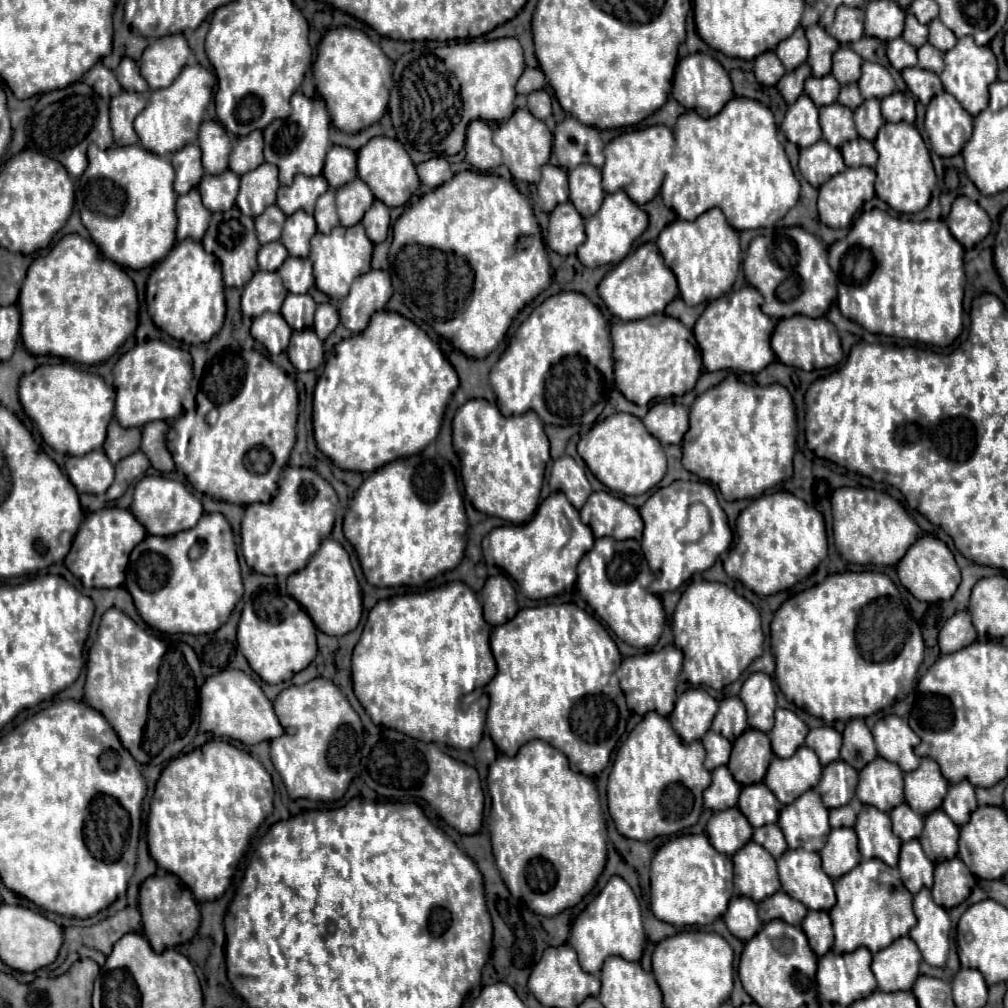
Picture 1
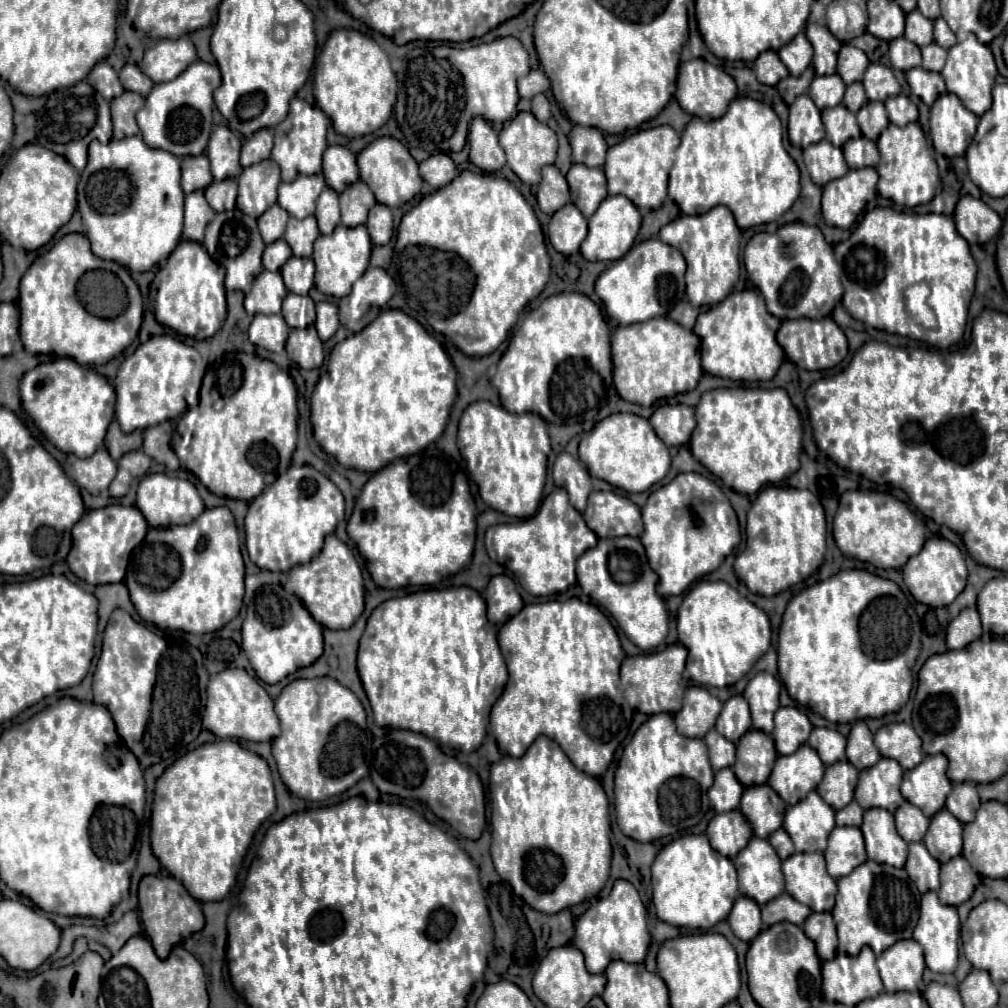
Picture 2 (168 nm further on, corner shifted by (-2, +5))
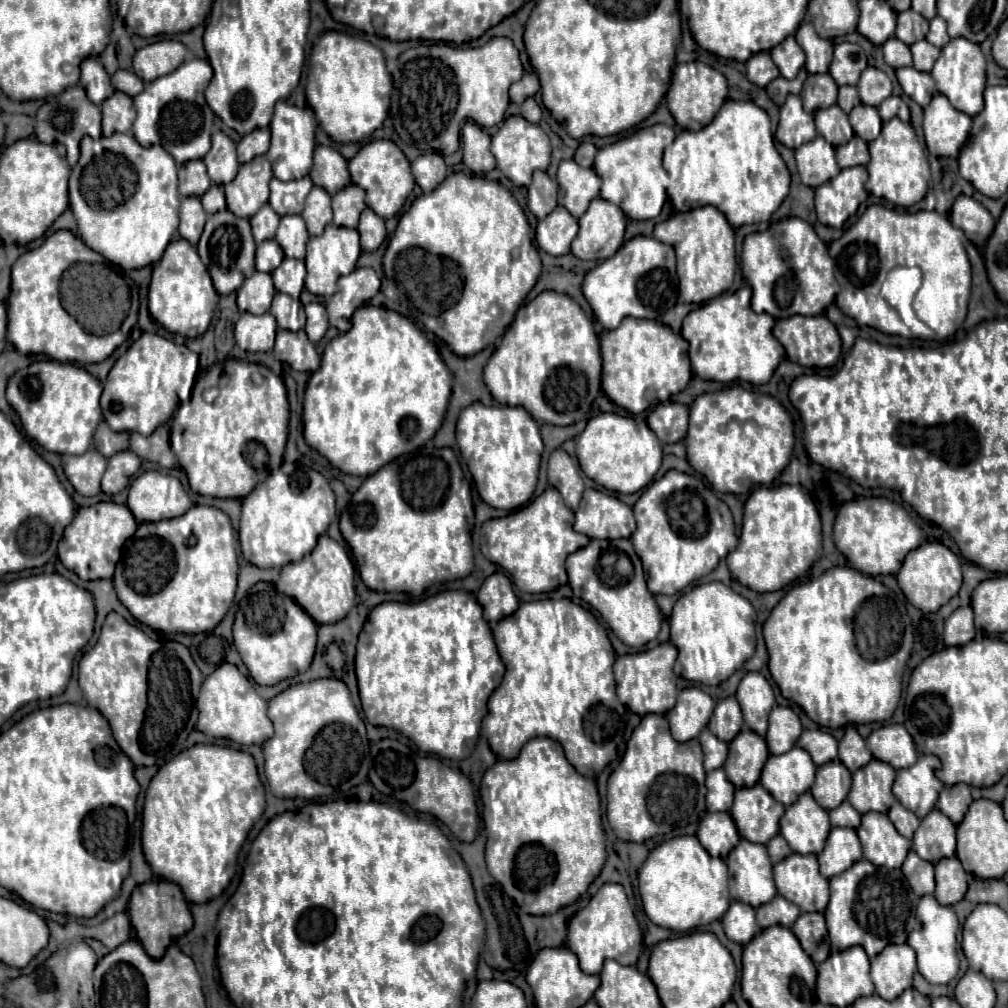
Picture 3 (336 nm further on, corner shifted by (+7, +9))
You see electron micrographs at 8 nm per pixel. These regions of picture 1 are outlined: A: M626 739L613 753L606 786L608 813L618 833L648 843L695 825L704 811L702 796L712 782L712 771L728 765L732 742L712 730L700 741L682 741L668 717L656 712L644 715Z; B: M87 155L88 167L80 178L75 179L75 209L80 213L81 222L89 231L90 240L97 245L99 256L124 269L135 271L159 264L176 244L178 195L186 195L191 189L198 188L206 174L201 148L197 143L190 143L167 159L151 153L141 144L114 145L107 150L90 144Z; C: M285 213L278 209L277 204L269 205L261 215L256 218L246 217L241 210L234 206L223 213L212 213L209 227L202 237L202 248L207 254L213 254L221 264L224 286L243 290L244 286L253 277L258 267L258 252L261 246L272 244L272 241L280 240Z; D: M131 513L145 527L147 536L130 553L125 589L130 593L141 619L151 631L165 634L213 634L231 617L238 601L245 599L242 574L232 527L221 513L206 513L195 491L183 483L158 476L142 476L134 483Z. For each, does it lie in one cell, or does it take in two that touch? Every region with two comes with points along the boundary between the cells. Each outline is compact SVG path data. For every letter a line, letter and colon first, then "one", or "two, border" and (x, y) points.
A: two, border (699, 742), (702, 744), (705, 752), (703, 764), (711, 772)
B: two, border (169, 159), (175, 173), (173, 187), (178, 194)
C: two, border (254, 218), (253, 228), (255, 236), (261, 245)
D: two, border (204, 512), (191, 528), (172, 535), (148, 534)

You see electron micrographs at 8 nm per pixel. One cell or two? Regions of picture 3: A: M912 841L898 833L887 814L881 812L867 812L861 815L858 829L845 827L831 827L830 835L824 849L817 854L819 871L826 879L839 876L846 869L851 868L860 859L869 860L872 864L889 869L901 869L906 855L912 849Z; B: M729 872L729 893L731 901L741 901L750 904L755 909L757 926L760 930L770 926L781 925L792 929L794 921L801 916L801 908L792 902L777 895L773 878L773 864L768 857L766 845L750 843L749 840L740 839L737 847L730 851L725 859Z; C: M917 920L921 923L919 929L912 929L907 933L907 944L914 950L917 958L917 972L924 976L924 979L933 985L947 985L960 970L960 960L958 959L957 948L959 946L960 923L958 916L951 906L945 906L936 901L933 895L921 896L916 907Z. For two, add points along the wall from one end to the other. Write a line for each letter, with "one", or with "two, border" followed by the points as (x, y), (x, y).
A: two, border (856, 830), (860, 844), (863, 858)
B: two, border (776, 894), (772, 899), (760, 904), (755, 909)
C: one

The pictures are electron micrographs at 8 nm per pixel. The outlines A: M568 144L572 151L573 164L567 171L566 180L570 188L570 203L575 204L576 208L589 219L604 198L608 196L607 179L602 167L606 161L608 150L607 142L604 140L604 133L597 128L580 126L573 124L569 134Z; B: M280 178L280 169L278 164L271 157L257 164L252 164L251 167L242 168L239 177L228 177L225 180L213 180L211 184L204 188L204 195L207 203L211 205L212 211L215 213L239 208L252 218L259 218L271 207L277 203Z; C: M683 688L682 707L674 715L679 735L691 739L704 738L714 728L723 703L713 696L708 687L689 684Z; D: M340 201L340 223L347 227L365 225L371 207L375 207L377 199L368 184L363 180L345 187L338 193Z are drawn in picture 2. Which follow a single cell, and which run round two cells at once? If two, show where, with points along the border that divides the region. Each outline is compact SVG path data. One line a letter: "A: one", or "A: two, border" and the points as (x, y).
A: two, border (573, 163), (580, 162), (587, 166), (601, 168)
B: two, border (237, 178), (237, 192), (236, 206)
C: one
D: one

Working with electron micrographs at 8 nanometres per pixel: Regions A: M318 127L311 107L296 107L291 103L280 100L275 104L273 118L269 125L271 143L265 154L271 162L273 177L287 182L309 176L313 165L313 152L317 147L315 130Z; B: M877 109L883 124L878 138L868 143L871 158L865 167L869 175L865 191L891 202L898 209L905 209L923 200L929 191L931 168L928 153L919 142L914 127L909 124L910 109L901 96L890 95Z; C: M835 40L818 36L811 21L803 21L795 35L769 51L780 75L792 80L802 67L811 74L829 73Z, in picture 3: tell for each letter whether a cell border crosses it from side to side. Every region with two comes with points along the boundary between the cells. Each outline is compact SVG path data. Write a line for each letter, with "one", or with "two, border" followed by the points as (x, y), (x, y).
A: one
B: two, border (908, 122), (894, 117), (883, 123)
C: two, border (795, 35), (794, 39), (804, 54), (805, 66)

